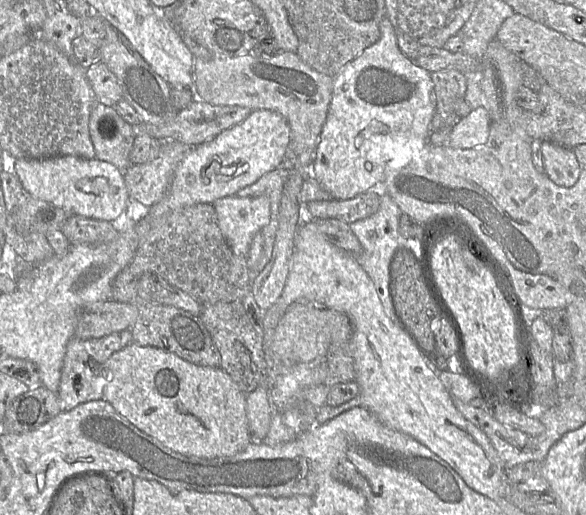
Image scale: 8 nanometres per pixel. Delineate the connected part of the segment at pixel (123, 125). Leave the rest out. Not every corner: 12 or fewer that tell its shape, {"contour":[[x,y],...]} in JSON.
{"contour":[[113,106],[89,117],[95,158],[120,170],[130,163],[135,132]]}

